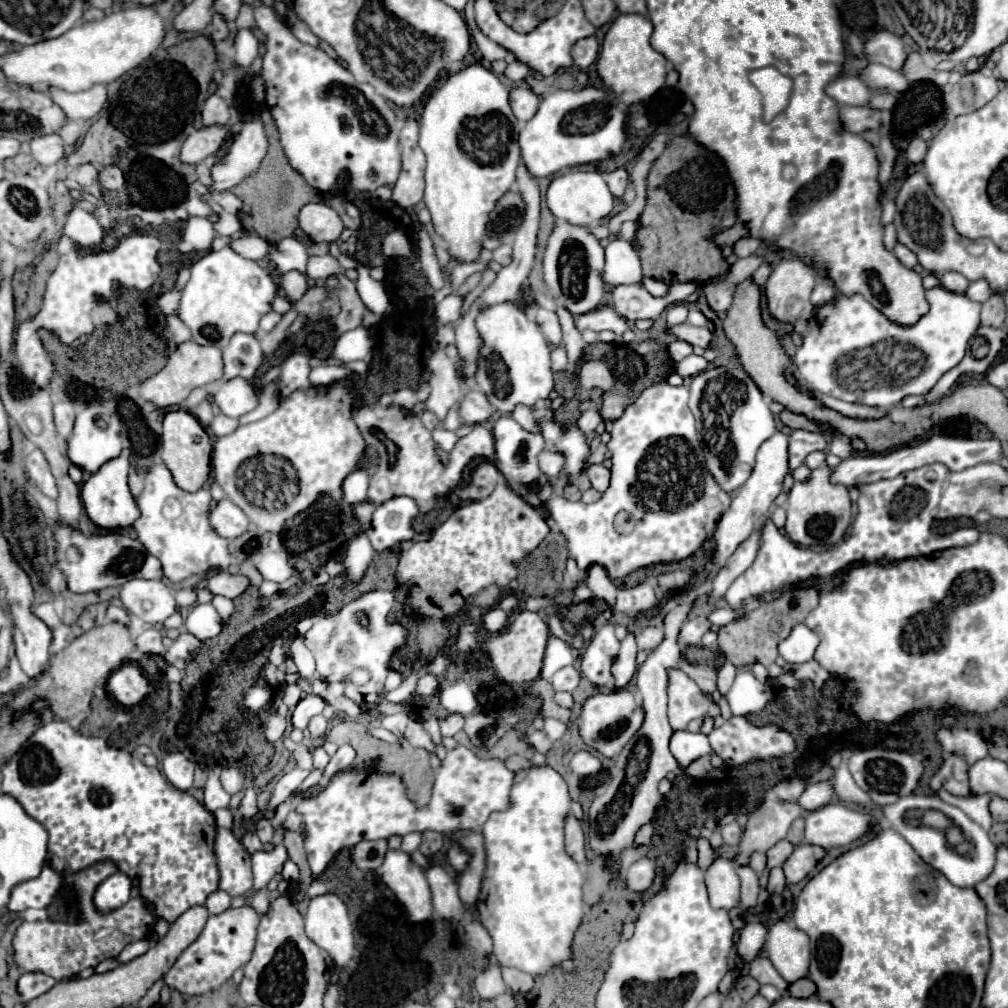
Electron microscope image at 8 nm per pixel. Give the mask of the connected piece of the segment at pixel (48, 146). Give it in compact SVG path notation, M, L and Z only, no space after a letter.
M59 134L51 136L35 136L31 140L31 156L41 166L51 166L65 156L65 144Z

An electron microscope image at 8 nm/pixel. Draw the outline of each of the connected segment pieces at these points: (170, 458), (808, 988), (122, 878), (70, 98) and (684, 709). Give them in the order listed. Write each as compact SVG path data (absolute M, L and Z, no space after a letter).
M175 410L169 412L163 420L163 460L167 468L173 474L173 480L179 488L187 492L197 492L205 486L209 478L209 462L211 462L211 442L203 426L185 410Z
M805 978L805 980L797 980L797 982L789 984L787 992L791 996L795 996L795 998L809 998L809 996L813 996L817 992L817 988L809 978Z
M115 872L97 886L93 894L93 904L99 912L113 912L129 900L129 894L131 880L123 872Z
M97 84L91 88L91 92L75 92L69 94L59 88L51 88L49 92L51 100L65 110L65 114L73 120L89 120L101 112L107 100L107 88Z
M669 668L669 724L673 730L685 730L693 718L707 714L711 698L679 668Z

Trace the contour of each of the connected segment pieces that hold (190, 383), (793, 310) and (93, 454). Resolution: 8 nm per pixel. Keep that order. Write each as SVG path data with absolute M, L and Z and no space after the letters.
M193 340L181 344L171 356L169 356L169 362L167 366L157 372L155 376L147 378L143 384L141 384L141 398L143 400L149 400L153 402L155 406L159 408L167 408L167 406L175 406L175 404L181 404L189 392L197 386L205 386L205 384L211 384L211 382L217 382L223 378L223 354L219 348L209 348L209 346L201 346Z
M797 256L783 258L771 270L771 276L767 278L767 284L765 284L765 298L767 298L767 308L769 308L771 318L777 322L809 320L815 312L815 306L811 304L811 292L813 292L815 284L817 284L817 274L809 264L805 264Z
M93 402L77 414L73 434L69 438L69 460L85 472L97 472L105 462L117 458L127 444L127 428L117 412L117 402Z

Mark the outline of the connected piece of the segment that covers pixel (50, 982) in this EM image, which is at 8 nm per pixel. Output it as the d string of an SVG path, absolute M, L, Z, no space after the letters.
M25 972L17 980L17 992L23 1002L29 1002L29 1000L45 994L47 990L51 990L55 986L55 982L57 980L53 980L51 976L45 976L43 972Z

